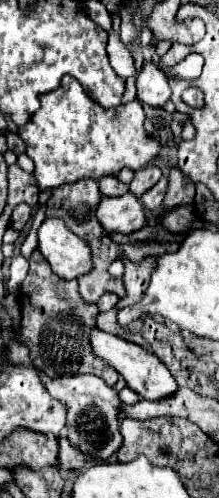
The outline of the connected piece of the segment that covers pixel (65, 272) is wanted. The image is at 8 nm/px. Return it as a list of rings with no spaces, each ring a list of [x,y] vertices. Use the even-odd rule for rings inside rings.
[[[46,218],[42,222],[38,228],[38,248],[64,280],[74,280],[92,270],[90,248],[70,232],[62,218]]]

